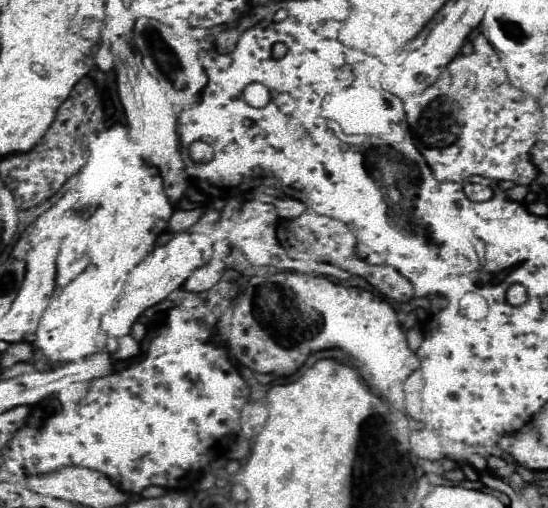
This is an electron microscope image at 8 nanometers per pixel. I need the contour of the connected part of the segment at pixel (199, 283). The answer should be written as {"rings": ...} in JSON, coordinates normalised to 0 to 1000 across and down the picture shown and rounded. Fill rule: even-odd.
{"rings":[[[389,506],[374,526],[363,526],[359,533],[352,533],[352,541],[338,553],[338,569],[341,573],[352,573],[352,577],[367,577],[367,573],[378,573],[385,569],[407,541],[411,526],[407,526],[407,514],[400,506]]]}

